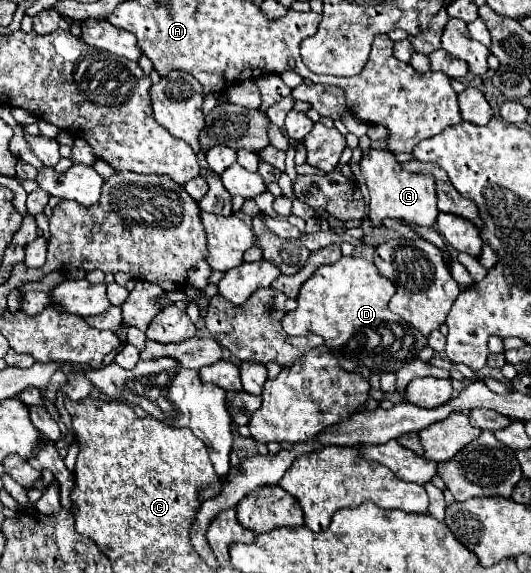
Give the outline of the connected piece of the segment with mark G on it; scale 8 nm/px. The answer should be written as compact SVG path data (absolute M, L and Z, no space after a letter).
M371 149L367 157L361 159L361 173L369 189L369 221L377 227L383 225L383 219L397 219L409 225L435 227L437 225L437 193L433 175L413 175L401 169L391 151Z

